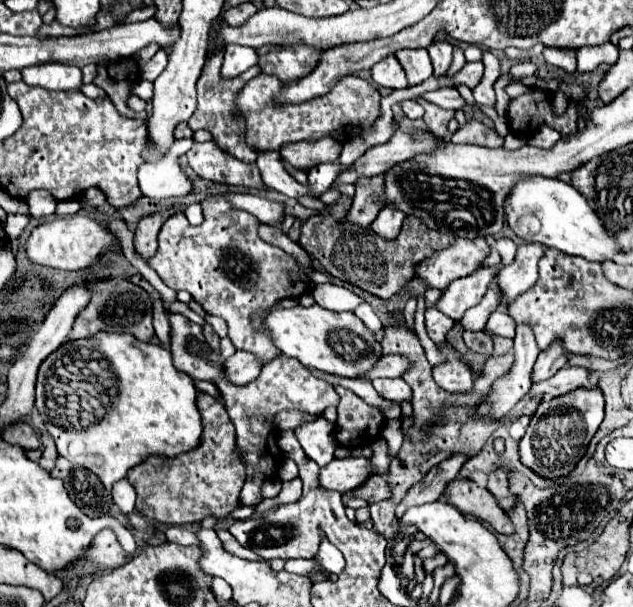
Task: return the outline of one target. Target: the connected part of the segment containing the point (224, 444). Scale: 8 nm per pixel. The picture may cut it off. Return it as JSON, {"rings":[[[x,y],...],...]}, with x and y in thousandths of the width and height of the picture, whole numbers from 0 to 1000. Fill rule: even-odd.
{"rings":[[[313,646],[310,666],[322,702],[316,731],[275,755],[240,748],[202,778],[202,794],[218,814],[215,840],[237,857],[288,867],[316,860],[325,850],[360,853],[376,837],[376,814],[382,811],[382,794],[389,794],[389,774],[370,755],[370,699],[348,659]]]}

